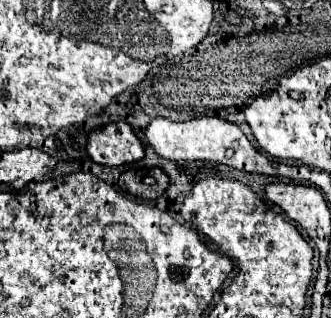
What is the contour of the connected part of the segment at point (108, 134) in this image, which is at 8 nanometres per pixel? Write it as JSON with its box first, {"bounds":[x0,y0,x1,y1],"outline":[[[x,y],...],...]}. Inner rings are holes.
{"bounds":[88,121,144,167],"outline":[[[118,121],[90,133],[88,153],[94,163],[120,167],[140,161],[144,157],[144,145],[130,123]]]}

